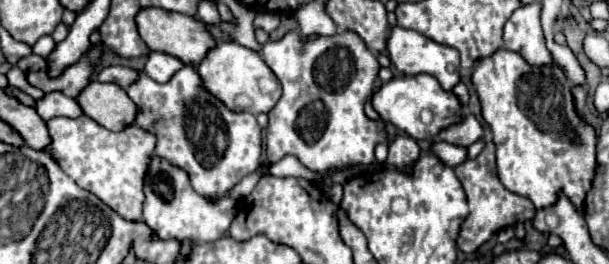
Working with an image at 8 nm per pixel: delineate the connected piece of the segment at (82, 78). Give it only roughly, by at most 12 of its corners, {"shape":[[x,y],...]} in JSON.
{"shape":[[90,48],[58,76],[28,72],[30,86],[76,98],[94,74],[102,52]]}

